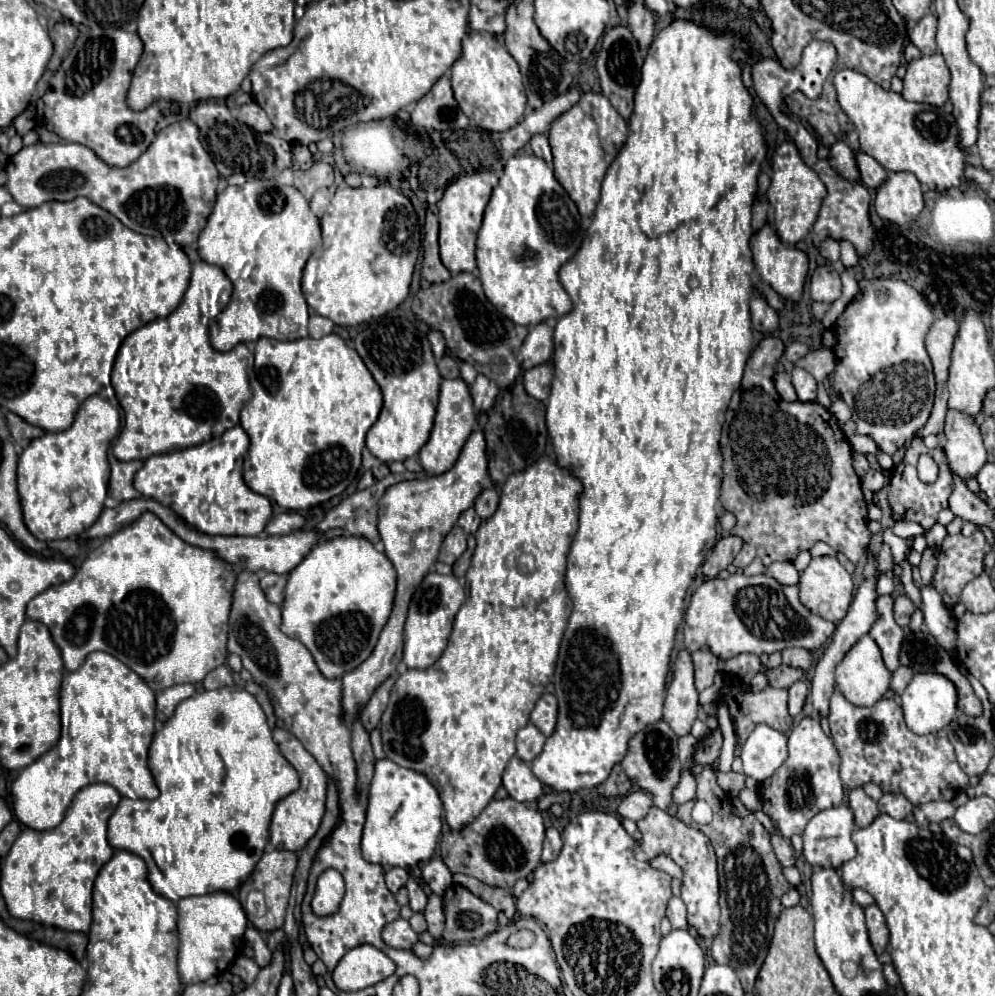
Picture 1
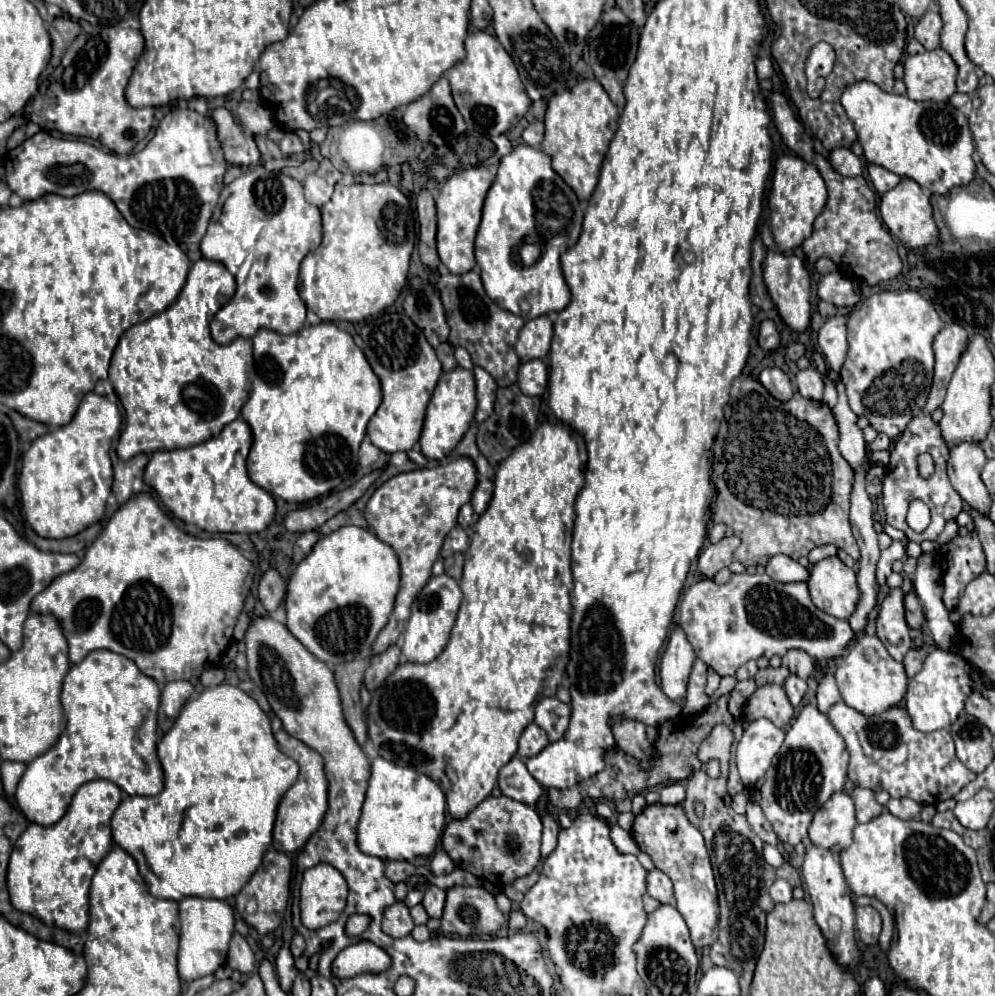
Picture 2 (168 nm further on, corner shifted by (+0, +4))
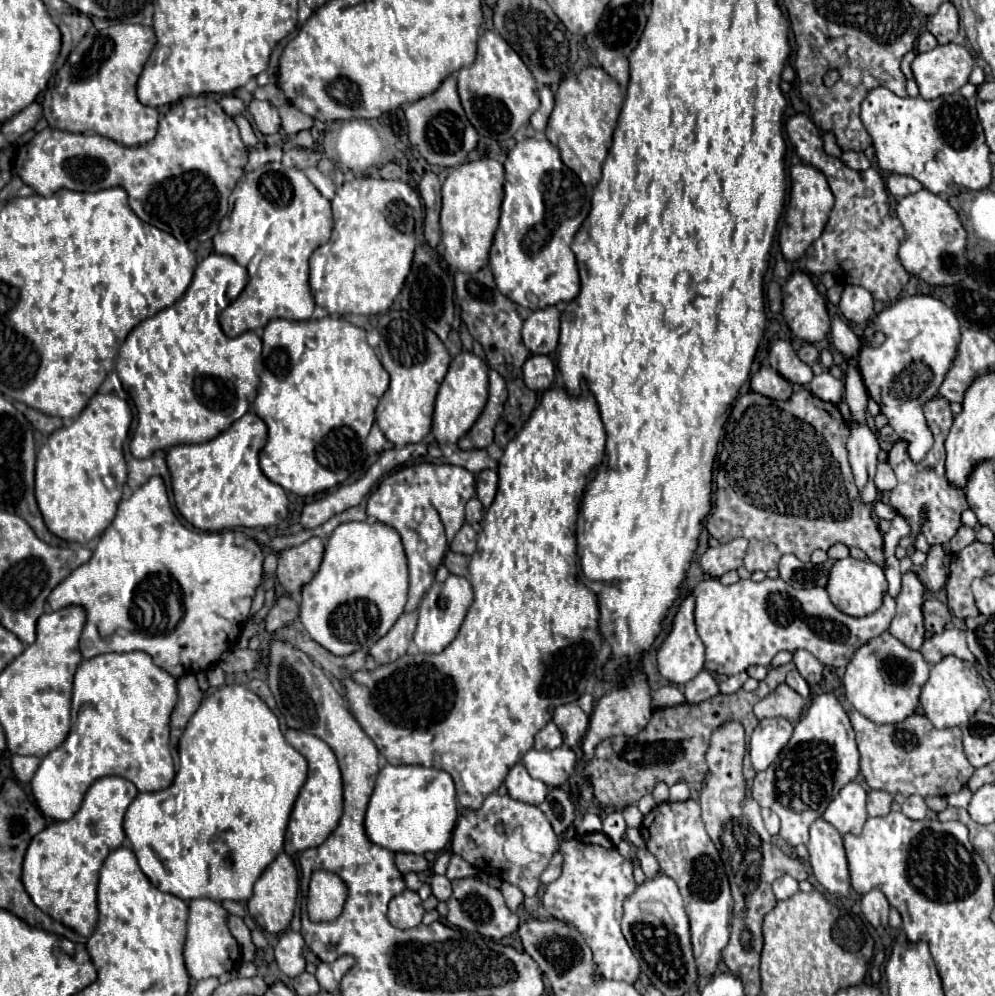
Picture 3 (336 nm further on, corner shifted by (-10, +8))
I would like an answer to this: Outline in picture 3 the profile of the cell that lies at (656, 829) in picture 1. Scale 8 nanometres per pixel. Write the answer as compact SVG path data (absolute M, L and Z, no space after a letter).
M694 799L682 803L660 803L644 817L640 833L648 851L658 859L662 871L676 881L684 897L684 907L690 917L694 957L700 975L712 975L718 967L722 949L728 945L732 895L718 849L704 829L700 805Z

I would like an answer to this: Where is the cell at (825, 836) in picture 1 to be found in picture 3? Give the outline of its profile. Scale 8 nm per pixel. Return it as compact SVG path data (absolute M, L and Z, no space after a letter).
M850 781L828 805L824 811L824 821L828 821L832 827L838 829L840 835L852 833L860 835L862 827L868 819L866 813L866 791L856 783Z

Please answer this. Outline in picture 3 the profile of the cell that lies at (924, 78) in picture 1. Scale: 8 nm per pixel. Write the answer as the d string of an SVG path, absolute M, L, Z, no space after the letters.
M958 43L938 45L932 51L918 53L912 61L912 73L924 99L960 91L968 83L972 67L970 51Z

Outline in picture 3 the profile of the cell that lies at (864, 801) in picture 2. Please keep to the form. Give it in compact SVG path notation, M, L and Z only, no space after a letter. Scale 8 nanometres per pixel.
M868 791L868 815L878 817L878 815L888 815L890 813L890 803L892 795L886 791Z

